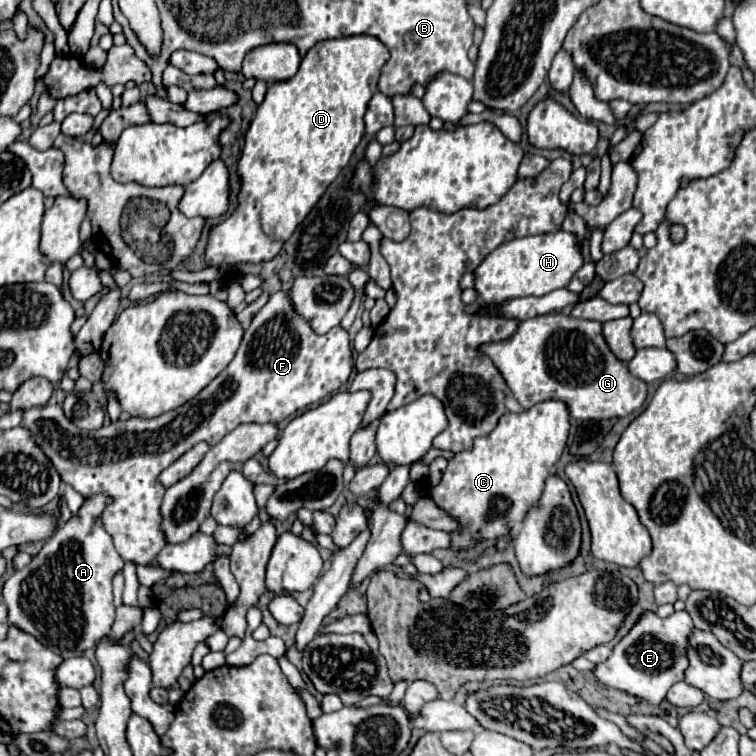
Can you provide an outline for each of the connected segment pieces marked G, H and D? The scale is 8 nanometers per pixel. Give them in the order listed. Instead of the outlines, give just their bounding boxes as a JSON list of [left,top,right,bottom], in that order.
[[481,313,647,421],[475,229,583,303],[207,35,389,269]]

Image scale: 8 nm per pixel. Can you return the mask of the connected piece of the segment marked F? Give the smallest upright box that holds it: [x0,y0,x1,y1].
[23,291,353,565]

